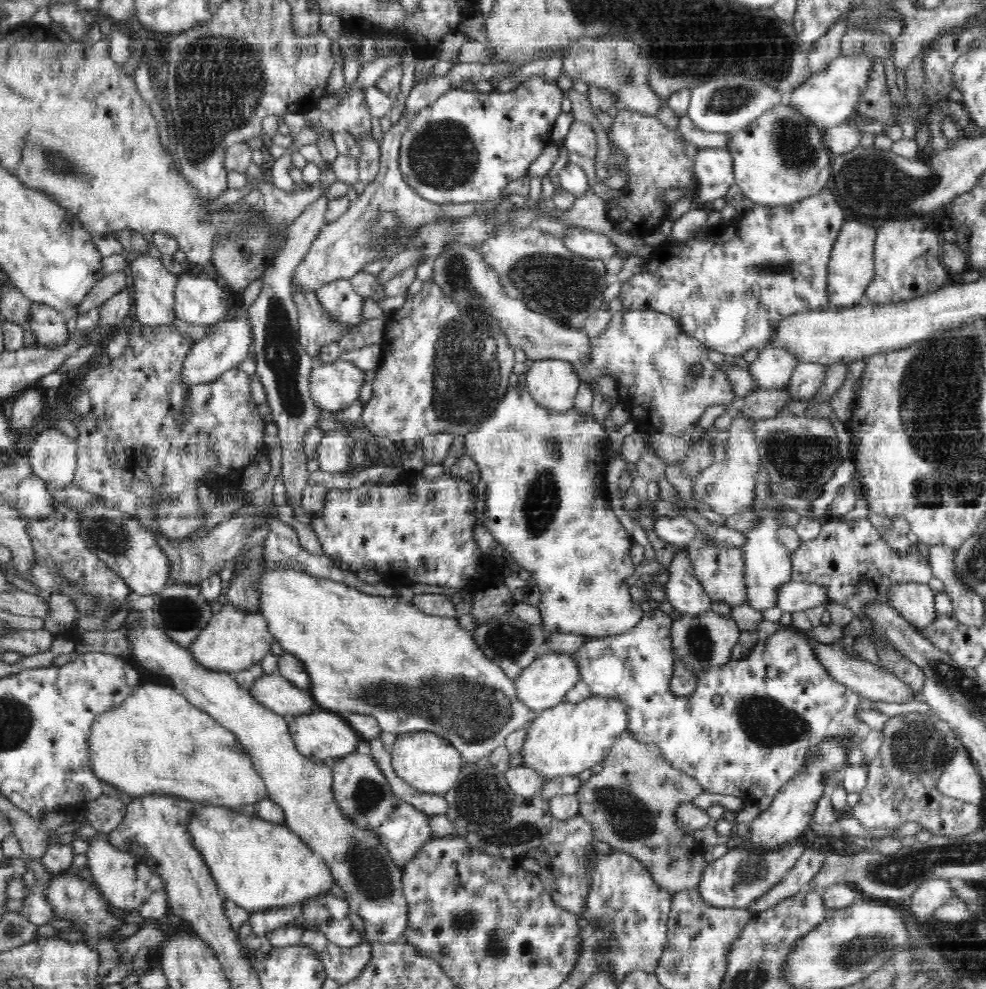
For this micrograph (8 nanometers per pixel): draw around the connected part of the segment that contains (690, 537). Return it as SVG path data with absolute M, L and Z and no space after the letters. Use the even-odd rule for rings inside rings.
M684 515L676 518L666 516L655 516L656 535L669 544L674 544L678 550L686 550L695 540L697 532L696 526Z

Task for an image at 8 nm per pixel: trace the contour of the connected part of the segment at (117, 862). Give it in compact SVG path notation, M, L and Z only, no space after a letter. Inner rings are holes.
M99 833L97 834L97 838L91 840L90 846L86 850L86 858L87 867L90 869L101 895L107 900L108 906L113 906L117 910L126 912L127 917L130 919L159 922L169 916L168 895L166 895L166 889L164 889L164 880L162 880L162 877L152 872L146 864L138 860L135 856L114 848L108 839L106 839L107 835L106 833Z

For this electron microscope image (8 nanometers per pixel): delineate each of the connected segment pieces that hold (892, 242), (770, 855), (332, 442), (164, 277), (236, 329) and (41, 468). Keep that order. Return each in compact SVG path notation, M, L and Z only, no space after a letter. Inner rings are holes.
M922 216L886 221L877 228L874 250L874 278L865 290L864 303L887 305L905 303L940 290L947 282L948 270L938 261L938 232Z
M793 841L780 847L758 848L747 844L730 845L728 852L706 866L699 882L701 899L718 908L747 908L760 896L764 896L794 866L806 846Z
M345 430L325 433L316 450L320 470L333 473L350 470L350 467L344 468L350 464L348 440L350 440L350 433Z
M140 255L127 268L129 287L133 292L137 320L146 326L173 325L175 315L175 288L178 276L170 273L160 259L150 255Z
M248 317L233 318L210 325L208 335L197 343L193 343L184 366L182 381L186 385L202 384L216 380L223 372L238 367L248 355L252 355L253 327Z
M57 428L42 431L29 448L33 474L54 490L73 485L78 445Z

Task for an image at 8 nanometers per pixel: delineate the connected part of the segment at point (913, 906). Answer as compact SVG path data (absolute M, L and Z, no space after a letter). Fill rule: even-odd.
M930 878L922 882L912 894L908 906L909 915L920 924L926 924L931 921L934 910L938 910L942 904L948 904L955 897L949 881Z

